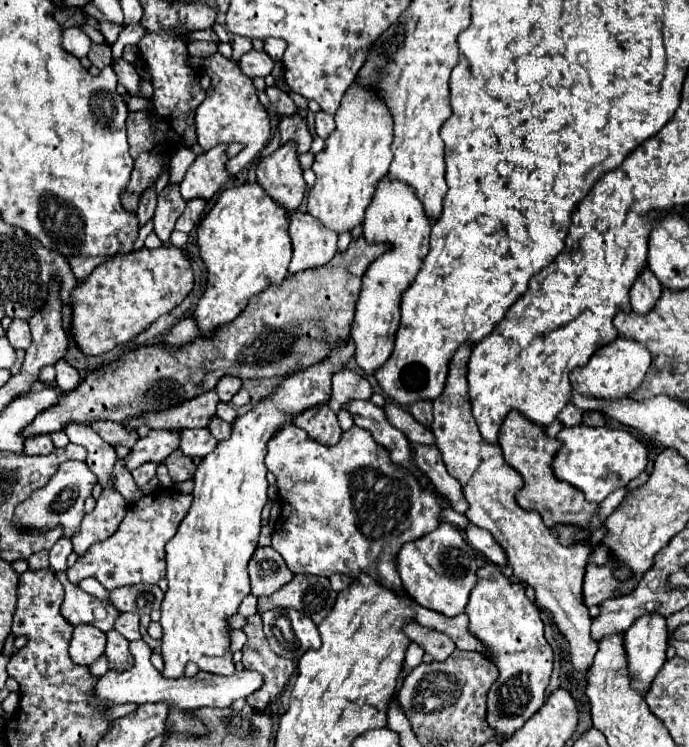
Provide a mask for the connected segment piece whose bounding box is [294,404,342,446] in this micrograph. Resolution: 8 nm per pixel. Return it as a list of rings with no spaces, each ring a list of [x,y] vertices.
[[[328,404],[320,406],[320,410],[308,410],[308,414],[300,414],[294,422],[298,428],[306,430],[306,434],[320,444],[336,444],[342,436],[336,414],[328,408]]]

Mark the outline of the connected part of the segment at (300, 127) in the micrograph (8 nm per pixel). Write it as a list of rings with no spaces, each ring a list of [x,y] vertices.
[[[298,112],[292,116],[282,116],[280,122],[280,134],[282,134],[282,144],[288,140],[294,140],[298,144],[298,152],[308,152],[312,146],[312,134],[308,128],[306,118],[302,118]]]

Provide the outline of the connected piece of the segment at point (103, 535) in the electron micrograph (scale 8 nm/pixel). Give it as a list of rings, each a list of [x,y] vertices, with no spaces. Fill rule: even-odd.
[[[102,490],[102,496],[96,502],[96,508],[82,518],[80,528],[72,538],[74,552],[82,556],[94,542],[102,542],[110,538],[118,530],[120,522],[124,520],[126,510],[128,510],[128,504],[120,492]]]

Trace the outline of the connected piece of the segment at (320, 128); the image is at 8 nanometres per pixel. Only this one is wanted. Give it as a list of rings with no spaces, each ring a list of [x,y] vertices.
[[[322,110],[316,112],[316,124],[314,126],[316,126],[316,134],[320,138],[328,138],[332,134],[332,130],[336,128],[334,118],[330,118],[330,114],[328,112],[322,112]]]

